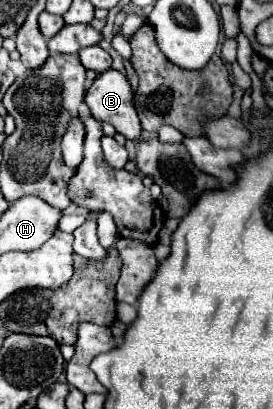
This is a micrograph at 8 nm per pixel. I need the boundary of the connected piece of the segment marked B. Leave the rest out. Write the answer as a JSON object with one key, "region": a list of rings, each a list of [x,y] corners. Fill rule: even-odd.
{"region":[[[107,70],[99,74],[85,94],[85,104],[99,122],[109,122],[129,140],[141,138],[141,122],[133,104],[133,90],[125,74]]]}

